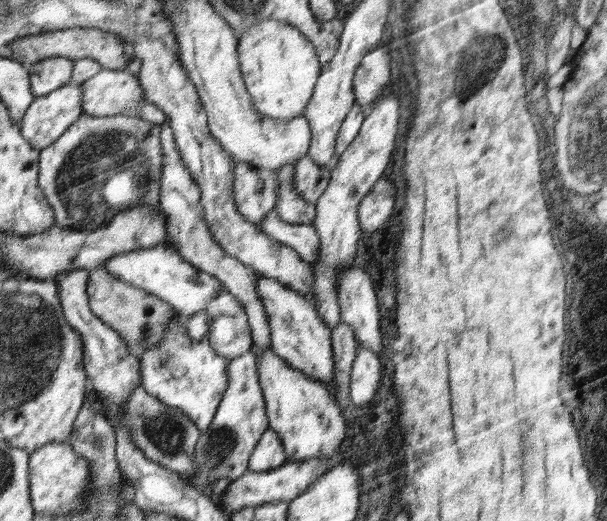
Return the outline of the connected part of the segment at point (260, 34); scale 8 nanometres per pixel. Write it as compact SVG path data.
M269 18L252 26L240 37L240 72L247 83L253 105L264 116L291 121L304 116L315 90L315 82L323 72L313 43L295 25Z

